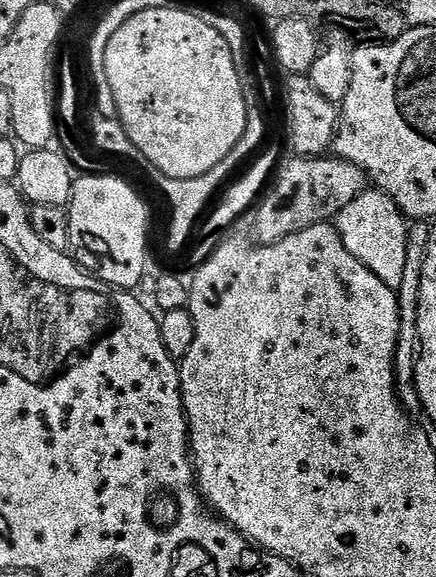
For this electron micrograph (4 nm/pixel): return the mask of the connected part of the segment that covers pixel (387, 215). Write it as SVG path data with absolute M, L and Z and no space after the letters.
M379 190L361 192L335 216L334 226L342 238L342 246L346 246L346 250L366 266L366 270L378 274L378 278L393 290L402 286L410 224L389 196Z

